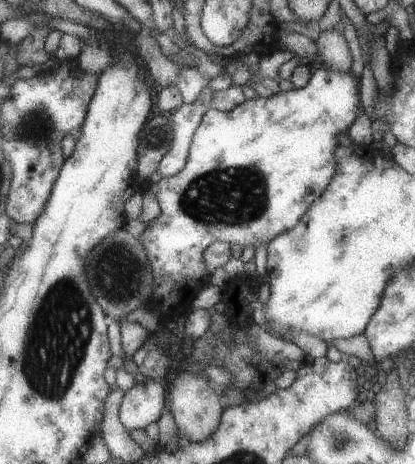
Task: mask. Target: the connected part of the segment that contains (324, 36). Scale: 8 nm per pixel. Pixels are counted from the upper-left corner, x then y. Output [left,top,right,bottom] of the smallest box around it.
[315,29,352,72]

